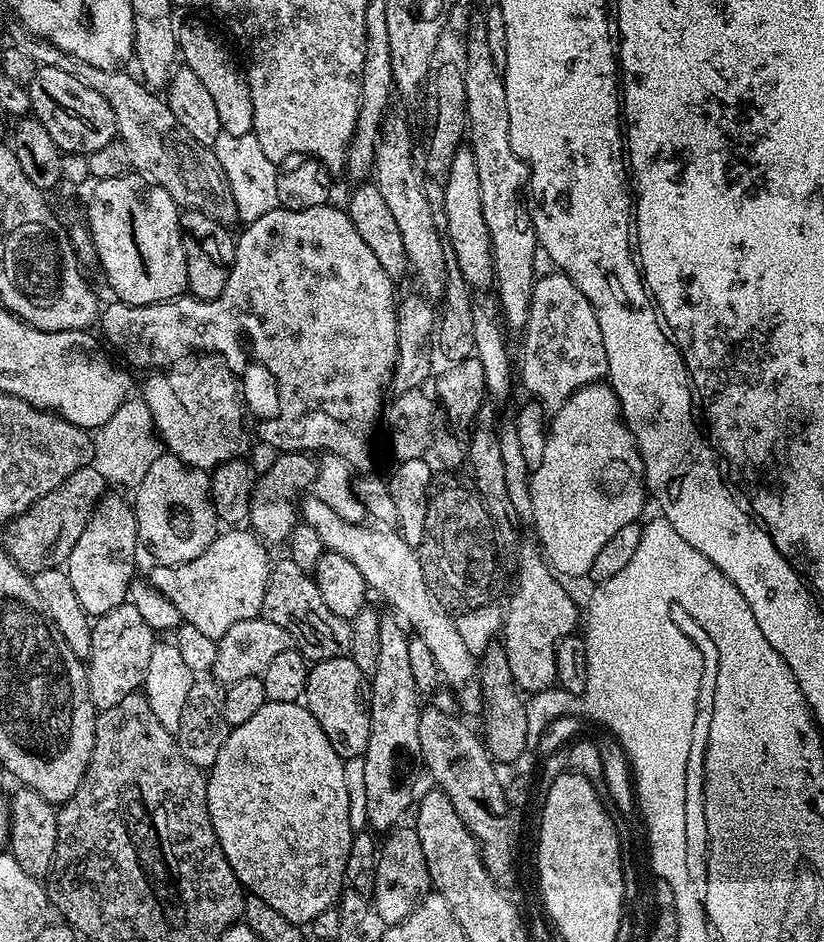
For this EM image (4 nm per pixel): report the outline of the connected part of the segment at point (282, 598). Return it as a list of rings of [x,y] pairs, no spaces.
[[[281,558],[271,565],[266,582],[266,594],[262,594],[260,616],[274,622],[283,632],[288,632],[293,641],[300,640],[298,651],[305,660],[315,662],[329,660],[348,655],[352,625],[347,620],[338,618],[330,606],[326,606],[322,598],[322,590],[318,590],[315,579],[306,570],[302,570],[293,560]]]

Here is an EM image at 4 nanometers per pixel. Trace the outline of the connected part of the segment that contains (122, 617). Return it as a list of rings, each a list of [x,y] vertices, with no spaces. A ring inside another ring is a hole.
[[[127,602],[93,623],[90,654],[86,657],[88,698],[92,701],[93,708],[103,710],[114,706],[117,702],[122,702],[126,694],[137,691],[143,685],[151,650],[157,643],[152,627]]]

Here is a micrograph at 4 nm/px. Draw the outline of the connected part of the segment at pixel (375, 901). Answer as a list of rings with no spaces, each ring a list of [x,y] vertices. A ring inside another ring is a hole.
[[[404,827],[389,831],[379,845],[380,857],[374,874],[370,908],[375,919],[377,916],[378,919],[384,920],[385,925],[403,920],[432,888],[432,879],[426,866],[426,854],[422,854],[422,842],[418,842],[415,827]]]

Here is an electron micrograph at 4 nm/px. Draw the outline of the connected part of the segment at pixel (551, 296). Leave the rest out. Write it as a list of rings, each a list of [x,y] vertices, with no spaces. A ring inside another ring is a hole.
[[[552,270],[549,276],[541,275],[532,285],[532,301],[528,311],[528,324],[522,330],[524,353],[518,364],[518,380],[524,383],[529,397],[535,398],[545,413],[554,414],[568,401],[577,388],[599,381],[608,375],[606,346],[602,346],[602,330],[598,326],[596,307],[589,302],[586,294],[568,277],[568,273]]]

